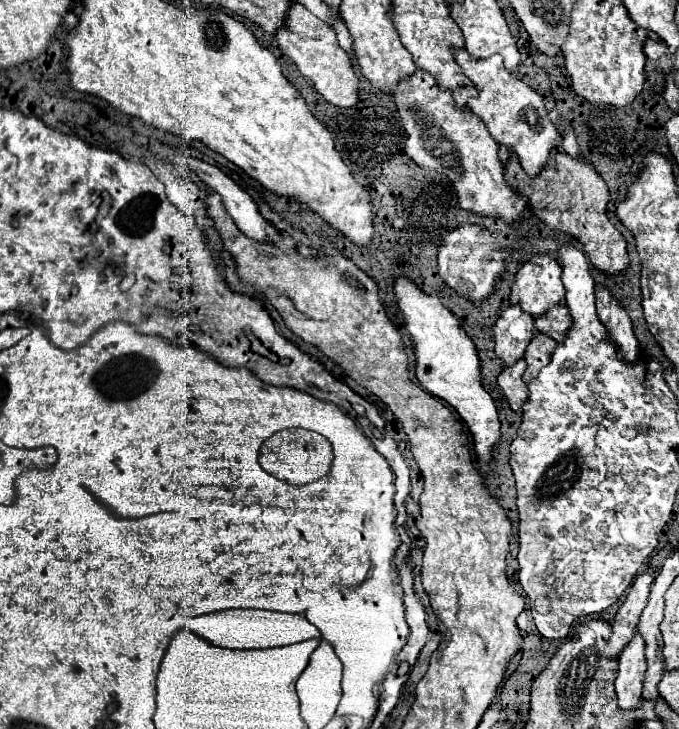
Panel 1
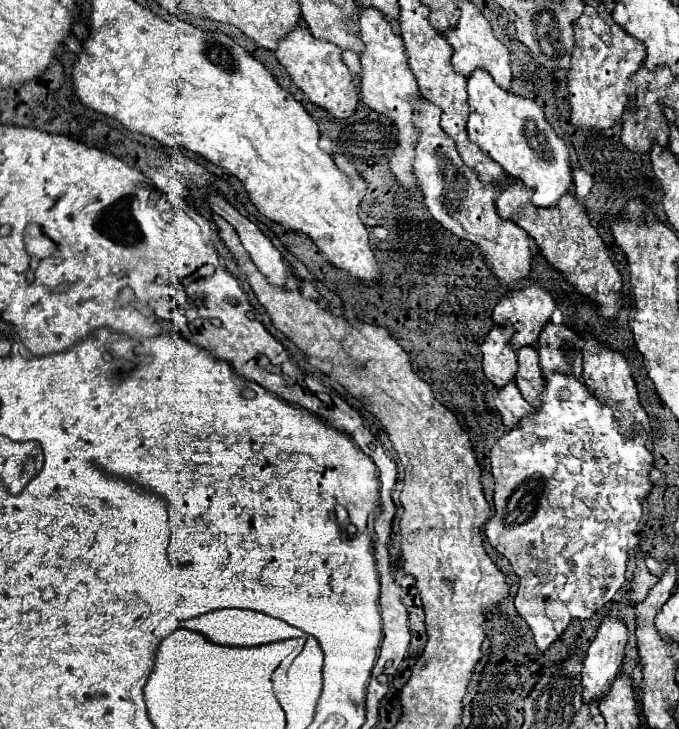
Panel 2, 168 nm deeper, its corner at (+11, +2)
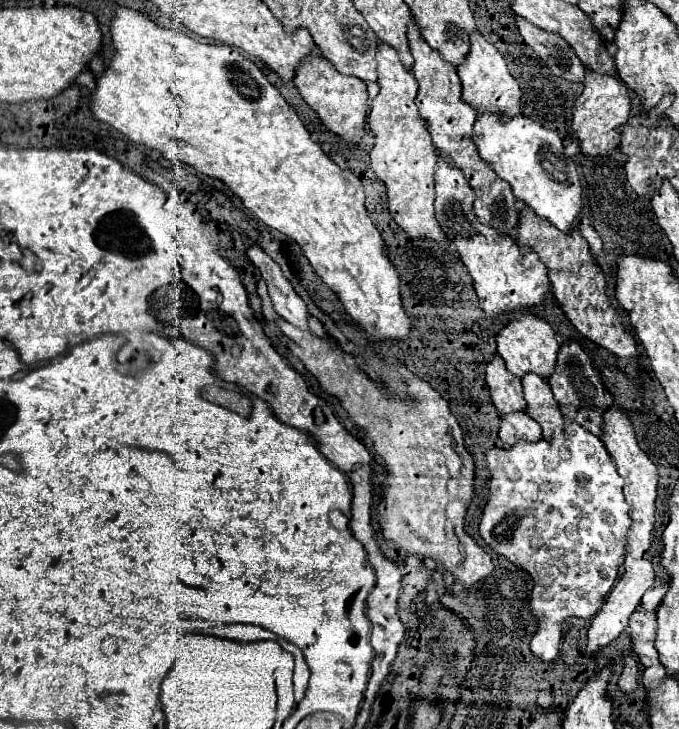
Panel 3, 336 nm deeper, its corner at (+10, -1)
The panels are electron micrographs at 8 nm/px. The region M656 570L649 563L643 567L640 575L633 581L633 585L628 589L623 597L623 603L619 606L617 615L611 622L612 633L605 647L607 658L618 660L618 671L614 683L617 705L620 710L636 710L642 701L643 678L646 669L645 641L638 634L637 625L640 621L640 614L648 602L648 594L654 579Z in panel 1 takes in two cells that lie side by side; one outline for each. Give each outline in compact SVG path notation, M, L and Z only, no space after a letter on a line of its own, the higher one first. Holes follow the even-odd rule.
M650 563L645 565L641 574L637 575L633 585L625 593L623 603L611 622L612 633L605 647L607 658L618 660L628 642L631 642L635 633L638 633L640 614L648 602L648 594L656 575L656 570Z
M640 634L628 642L618 658L618 671L614 683L620 710L636 710L642 701L643 678L646 669L645 641Z

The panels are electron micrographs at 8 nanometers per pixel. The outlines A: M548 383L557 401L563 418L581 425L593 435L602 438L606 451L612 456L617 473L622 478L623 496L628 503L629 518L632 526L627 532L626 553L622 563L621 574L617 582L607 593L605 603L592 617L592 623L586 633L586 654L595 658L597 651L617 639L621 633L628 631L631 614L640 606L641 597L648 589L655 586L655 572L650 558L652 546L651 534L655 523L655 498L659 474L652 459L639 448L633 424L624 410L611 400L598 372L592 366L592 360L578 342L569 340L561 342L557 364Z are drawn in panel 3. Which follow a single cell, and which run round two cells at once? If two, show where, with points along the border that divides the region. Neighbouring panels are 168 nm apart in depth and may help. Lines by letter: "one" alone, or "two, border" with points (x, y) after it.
A: two, border (613, 403), (602, 417), (602, 437)

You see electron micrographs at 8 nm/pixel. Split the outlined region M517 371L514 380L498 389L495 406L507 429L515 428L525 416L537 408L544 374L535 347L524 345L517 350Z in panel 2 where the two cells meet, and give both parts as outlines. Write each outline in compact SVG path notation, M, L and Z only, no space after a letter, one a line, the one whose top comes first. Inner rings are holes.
M524 345L517 350L517 371L513 382L518 386L525 400L537 408L537 397L541 392L544 374L539 363L538 351L535 347Z
M513 381L498 389L495 406L500 413L502 423L508 430L515 428L520 420L534 412L533 406L525 400L525 396Z

